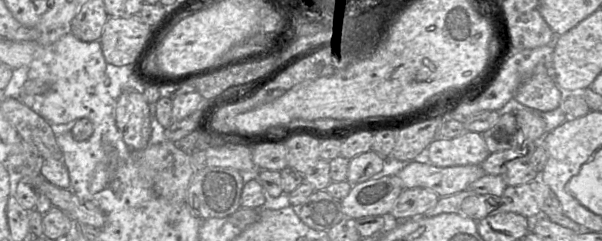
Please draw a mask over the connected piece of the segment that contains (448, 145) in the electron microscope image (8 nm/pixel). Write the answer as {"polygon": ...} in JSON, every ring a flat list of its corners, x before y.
{"polygon":[[474,131,449,139,433,139,424,157,438,167,481,164,489,155,483,135]]}

